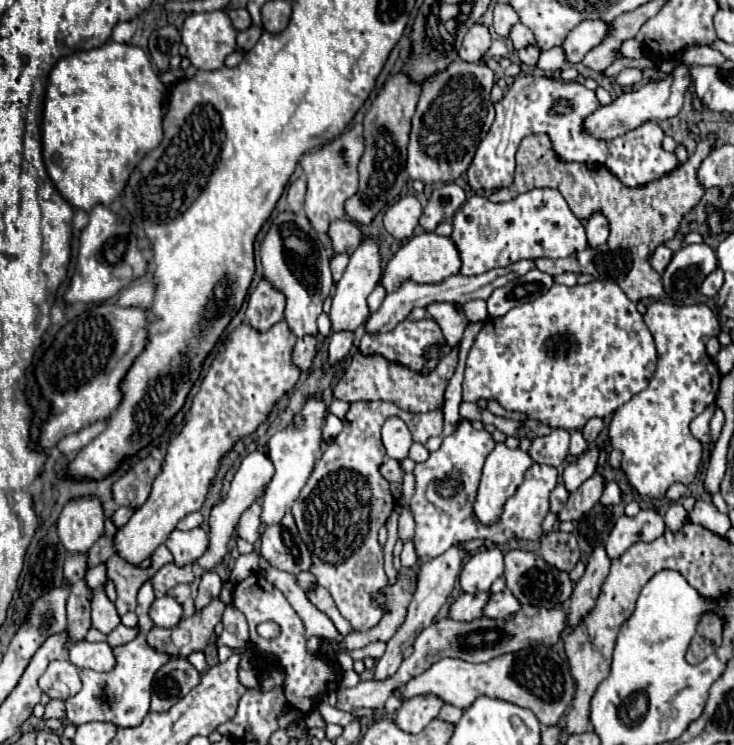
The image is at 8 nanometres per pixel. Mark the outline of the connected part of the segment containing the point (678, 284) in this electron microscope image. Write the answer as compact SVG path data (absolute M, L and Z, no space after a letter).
M706 243L684 245L674 253L666 267L662 281L672 301L684 303L690 295L696 295L702 281L718 267L716 253Z

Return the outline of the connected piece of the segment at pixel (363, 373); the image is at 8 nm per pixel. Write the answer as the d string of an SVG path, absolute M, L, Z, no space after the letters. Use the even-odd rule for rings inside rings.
M454 345L452 351L440 361L440 365L430 373L430 375L420 375L404 365L386 361L382 355L370 355L366 357L364 353L356 351L350 365L346 367L342 379L334 387L334 397L354 403L354 401L390 401L402 411L410 413L428 413L434 409L444 407L444 391L450 381L450 377L456 371L458 365L458 351L460 345Z

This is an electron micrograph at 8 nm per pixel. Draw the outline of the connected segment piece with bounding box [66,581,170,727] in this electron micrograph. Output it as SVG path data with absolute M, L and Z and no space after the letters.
M148 581L138 591L138 607L135 609L138 625L142 631L130 643L112 649L116 657L116 667L110 673L98 673L92 669L80 671L82 689L74 697L66 699L66 719L70 723L82 725L82 723L100 721L100 723L112 723L116 727L138 727L146 717L146 713L149 713L154 673L170 659L168 655L156 653L146 643L146 633L154 625L148 615L150 601L154 601L154 589L152 583Z

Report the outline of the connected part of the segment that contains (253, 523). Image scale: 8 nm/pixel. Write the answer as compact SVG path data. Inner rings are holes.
M254 503L254 505L250 505L244 513L242 513L242 517L240 517L240 521L238 521L238 525L236 525L236 533L238 533L238 537L242 537L242 539L246 539L246 541L250 541L250 543L254 543L256 539L258 539L258 529L260 529L260 513L262 513L262 507L258 505L258 503Z

